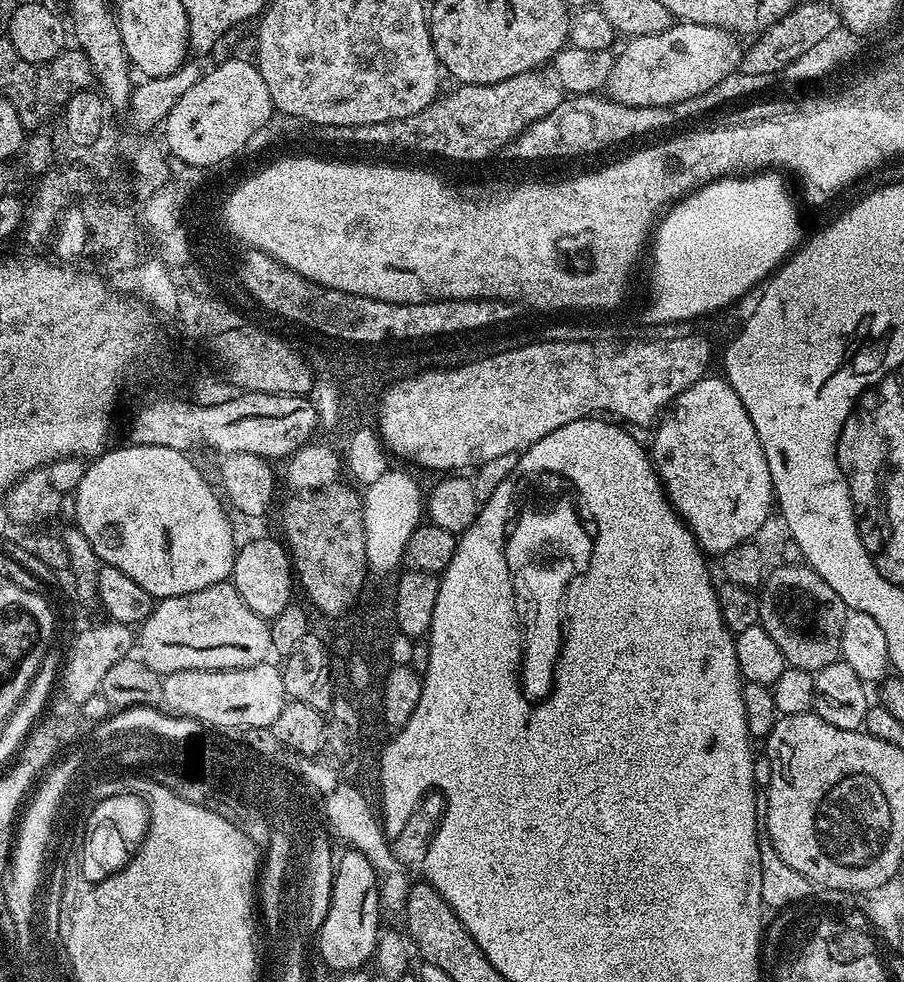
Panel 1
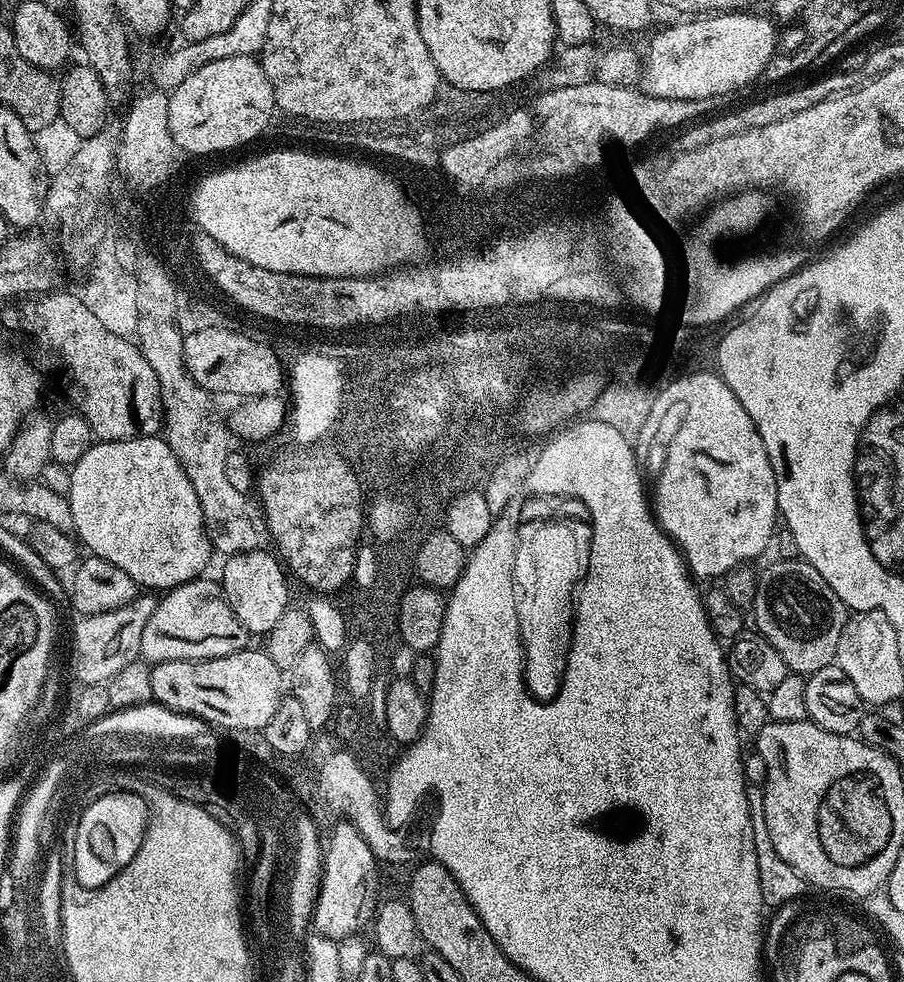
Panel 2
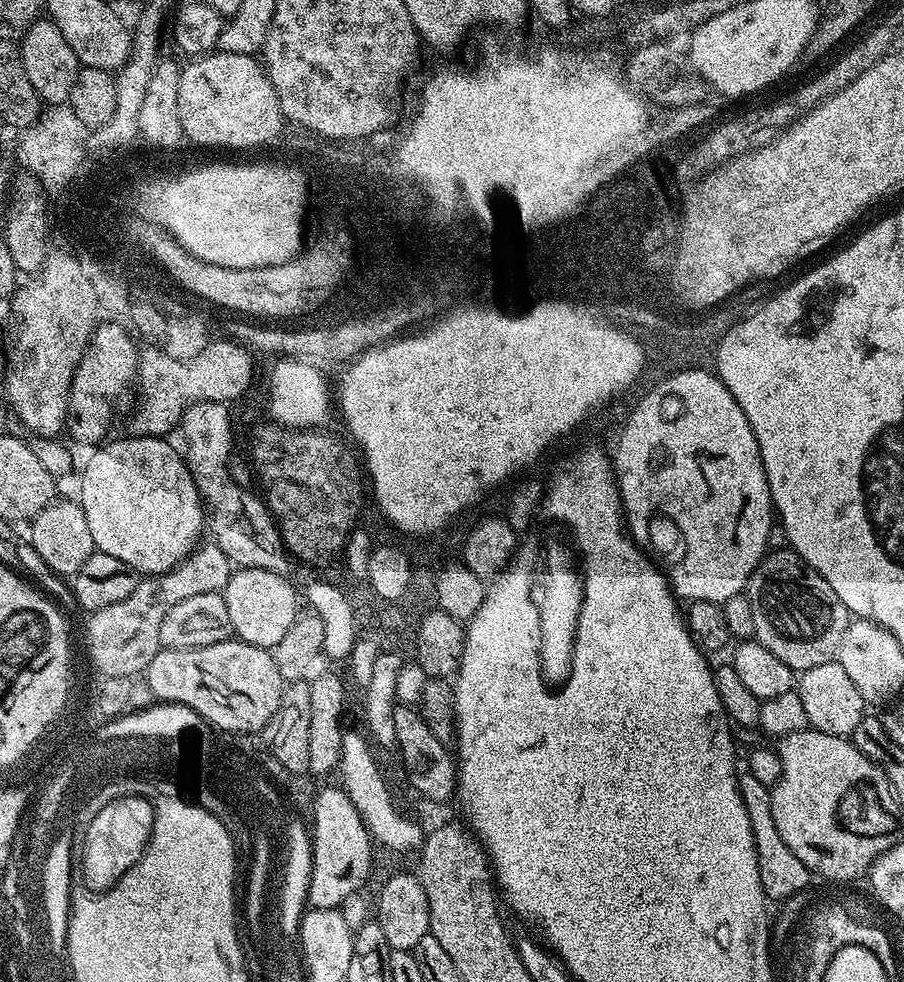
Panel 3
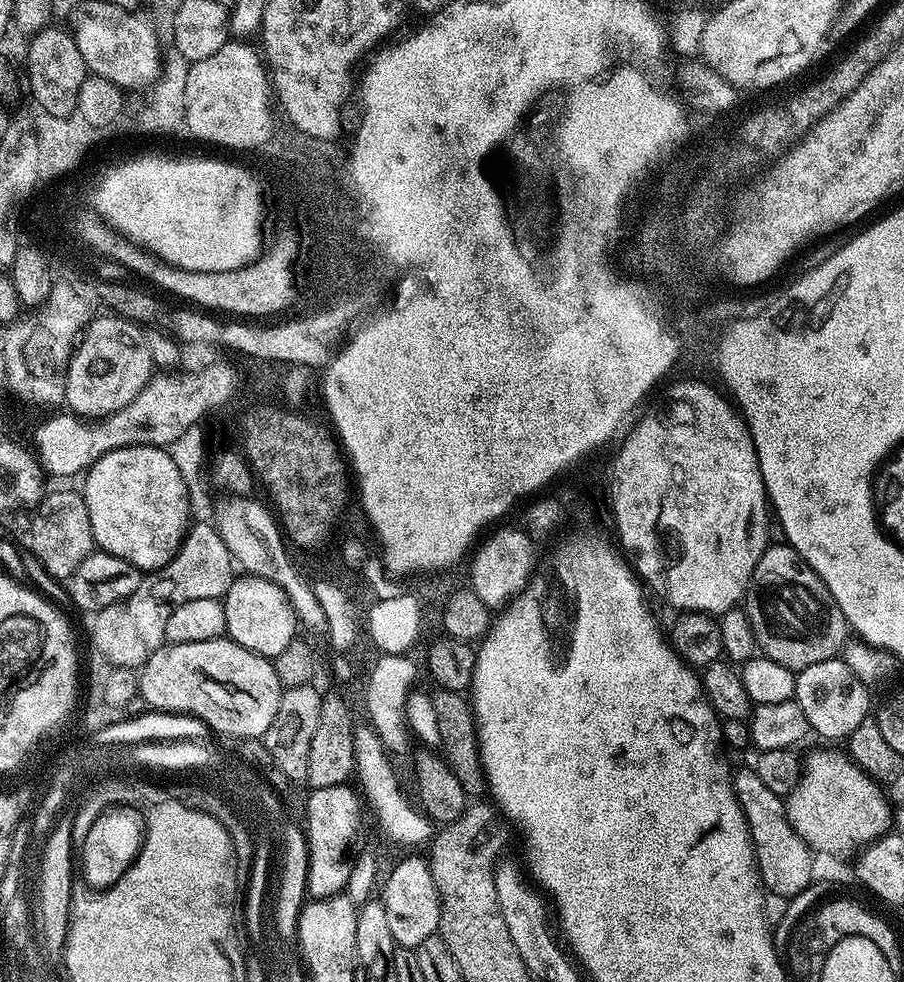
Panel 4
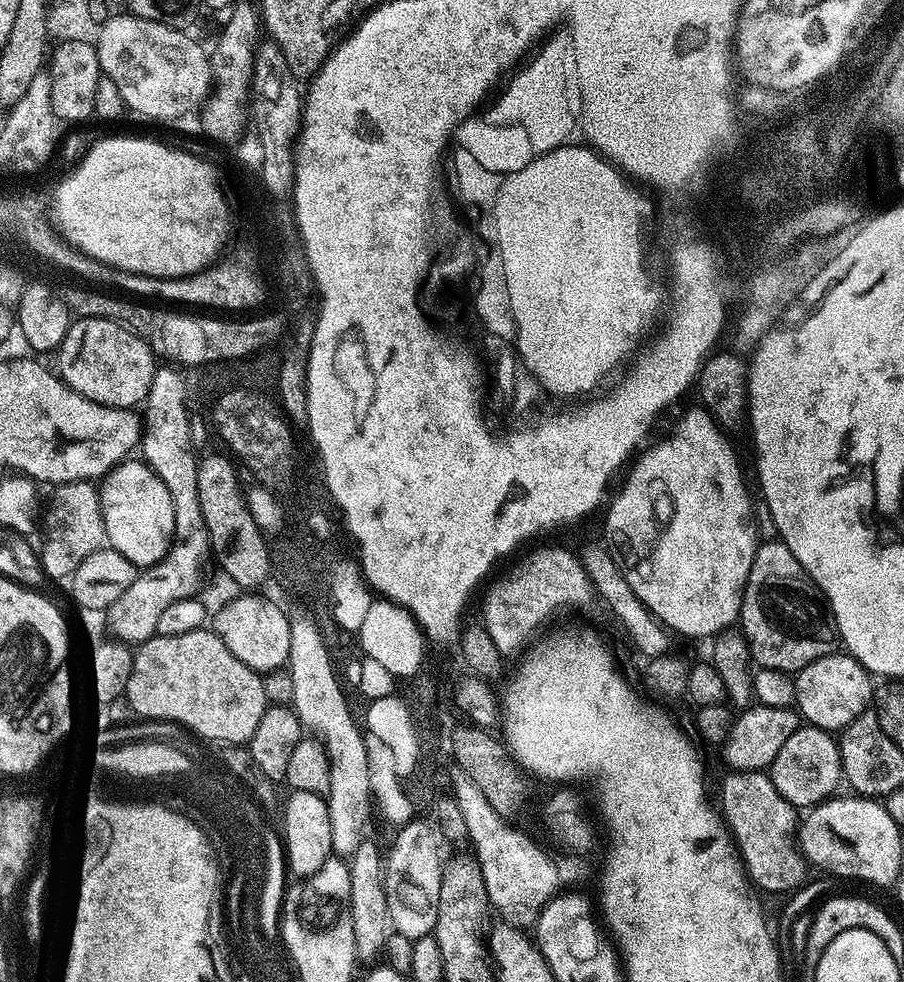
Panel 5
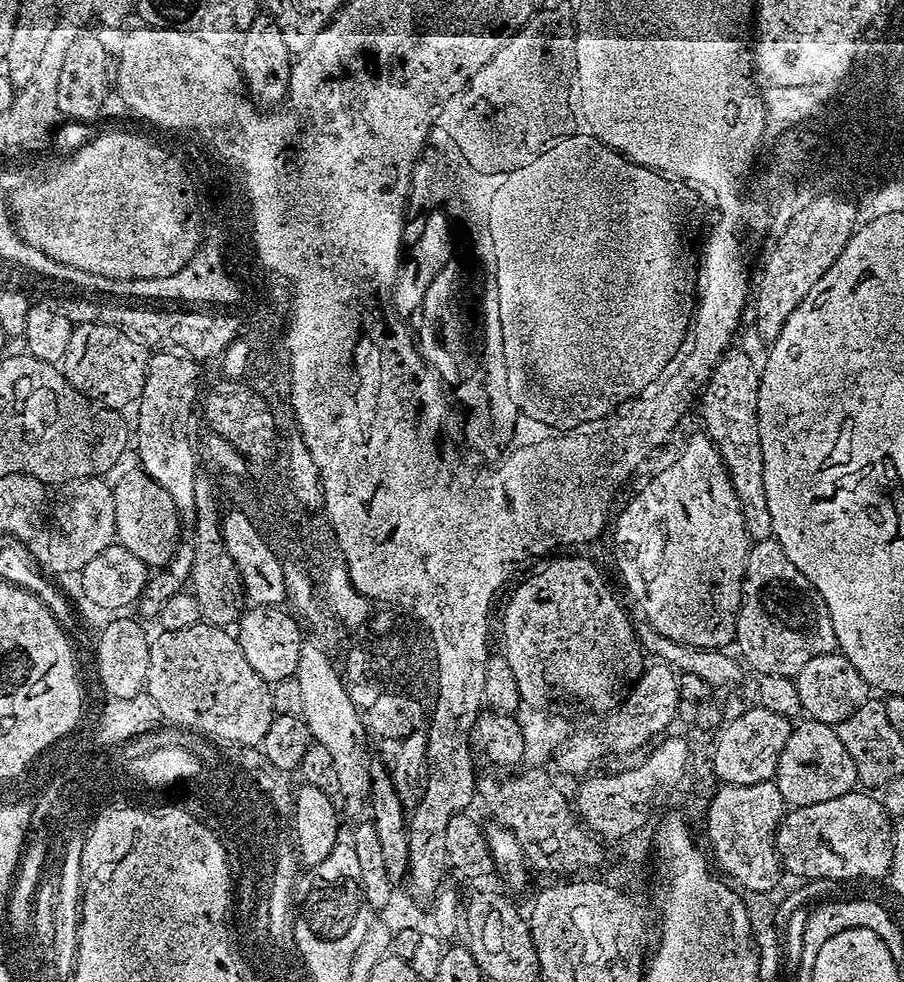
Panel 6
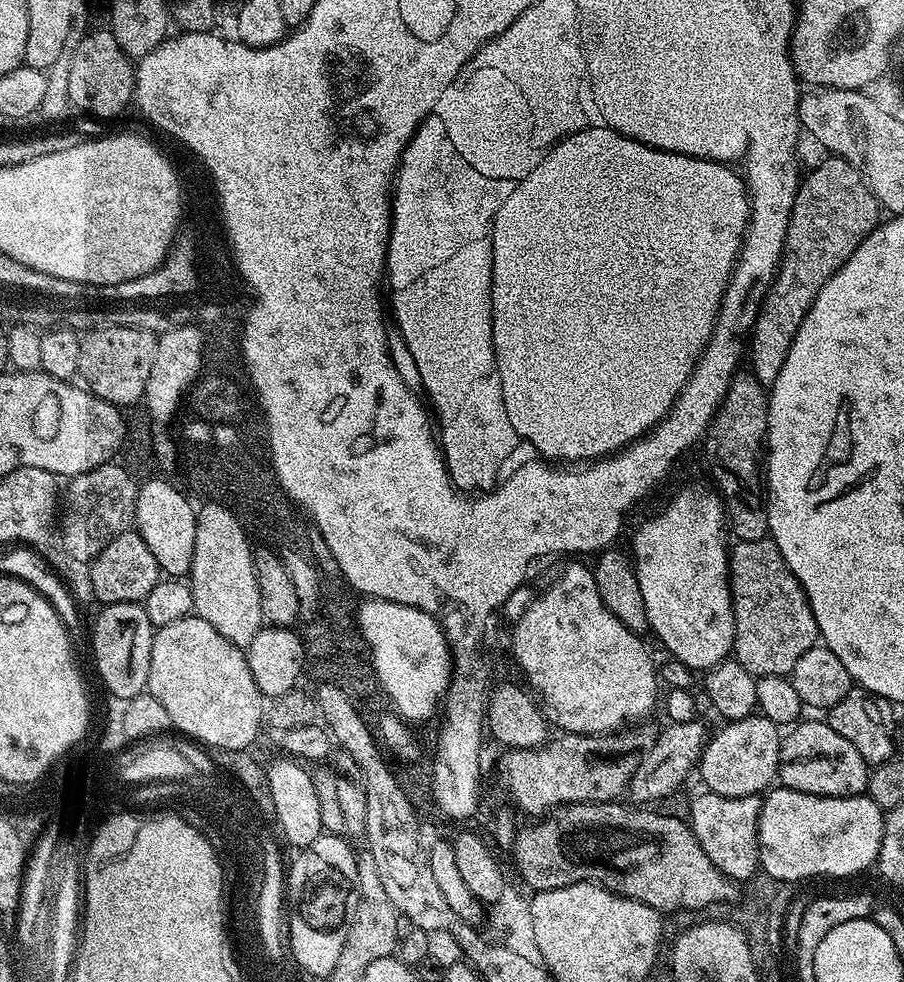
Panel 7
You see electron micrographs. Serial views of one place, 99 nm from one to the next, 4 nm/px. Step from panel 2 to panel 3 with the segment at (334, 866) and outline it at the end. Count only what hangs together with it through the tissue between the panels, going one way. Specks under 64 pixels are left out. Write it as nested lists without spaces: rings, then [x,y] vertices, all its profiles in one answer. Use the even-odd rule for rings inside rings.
[[[335,787],[320,788],[310,807],[312,877],[309,879],[307,903],[312,908],[339,909],[345,898],[365,887],[364,879],[372,872],[374,841],[368,835],[368,828],[354,802],[343,787]]]

